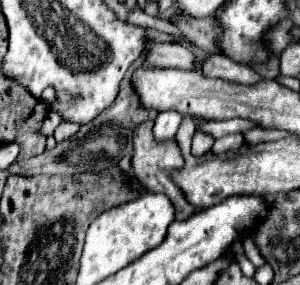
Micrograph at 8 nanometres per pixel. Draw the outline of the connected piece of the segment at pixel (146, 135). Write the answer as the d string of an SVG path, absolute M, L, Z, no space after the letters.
M144 121L140 123L136 129L134 129L134 135L132 135L132 143L134 143L134 155L132 155L132 171L136 177L140 177L140 183L144 183L144 187L148 191L158 191L158 193L164 193L168 195L168 199L172 201L174 209L176 209L176 219L182 221L182 219L188 219L196 209L192 205L188 205L188 201L184 199L184 195L180 193L180 189L172 183L170 179L170 171L178 169L184 165L184 159L182 159L182 153L180 153L180 147L174 139L168 139L168 141L156 141L154 135L152 135L152 125L154 121Z

